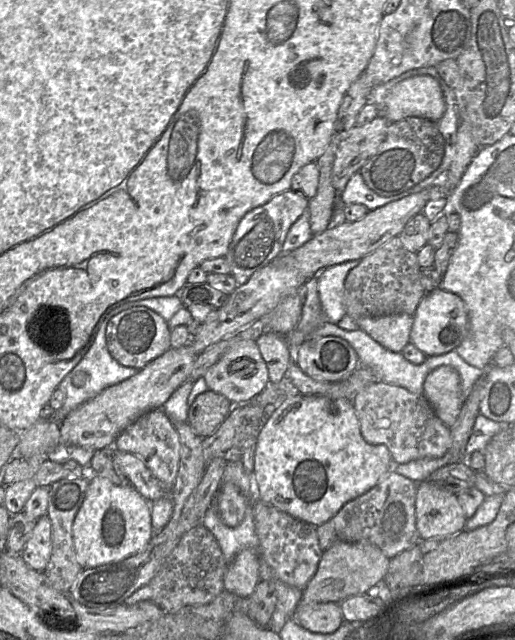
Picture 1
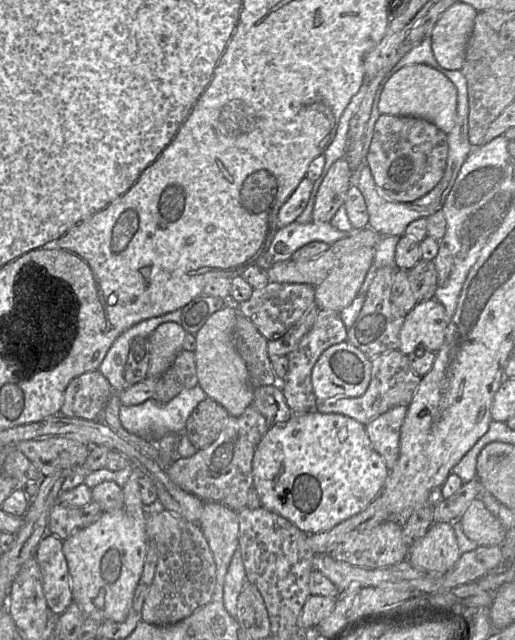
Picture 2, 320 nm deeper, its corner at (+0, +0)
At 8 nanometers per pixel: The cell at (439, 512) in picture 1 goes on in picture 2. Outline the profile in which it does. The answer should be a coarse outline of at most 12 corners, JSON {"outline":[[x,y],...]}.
{"outline":[[435,522],[410,548],[409,562],[430,574],[461,556],[449,522]]}

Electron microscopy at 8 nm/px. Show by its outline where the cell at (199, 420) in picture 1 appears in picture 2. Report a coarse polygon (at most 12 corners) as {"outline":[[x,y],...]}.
{"outline":[[206,397],[188,417],[185,434],[196,449],[217,439],[228,416]]}

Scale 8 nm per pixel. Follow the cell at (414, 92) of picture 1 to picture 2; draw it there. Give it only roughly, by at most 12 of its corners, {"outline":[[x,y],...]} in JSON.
{"outline":[[426,64],[387,81],[379,113],[427,120],[448,134],[457,89]]}

